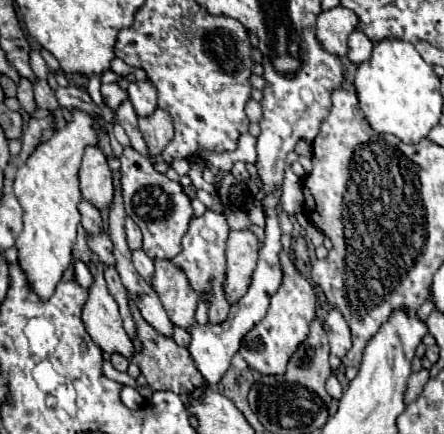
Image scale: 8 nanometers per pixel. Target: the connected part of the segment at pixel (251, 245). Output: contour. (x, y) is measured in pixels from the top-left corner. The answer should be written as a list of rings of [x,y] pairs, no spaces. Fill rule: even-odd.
[[[231,231],[229,239],[227,239],[227,277],[223,281],[223,291],[227,293],[227,301],[233,305],[235,301],[239,301],[239,297],[243,297],[243,293],[247,293],[249,285],[251,285],[251,275],[255,271],[257,265],[257,253],[259,253],[259,245],[257,245],[257,237],[251,231]]]

